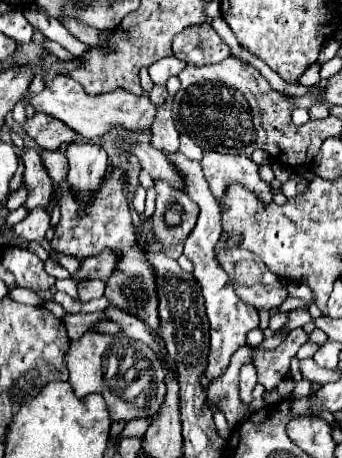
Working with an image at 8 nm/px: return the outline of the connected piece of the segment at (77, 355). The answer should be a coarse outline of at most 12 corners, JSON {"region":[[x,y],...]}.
{"region":[[86,332],[64,356],[78,398],[112,420],[150,418],[166,394],[150,346]]}

